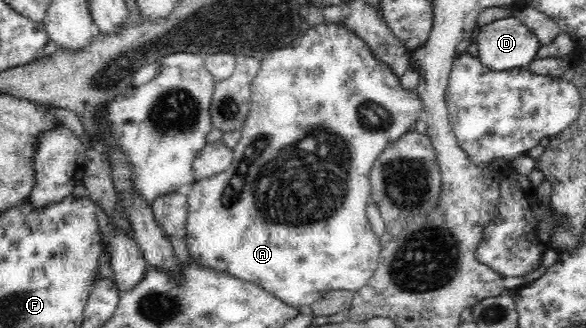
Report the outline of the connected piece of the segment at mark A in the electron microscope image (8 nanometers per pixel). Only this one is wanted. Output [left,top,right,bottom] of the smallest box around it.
[186,23,423,310]

